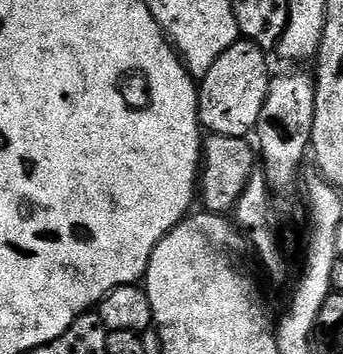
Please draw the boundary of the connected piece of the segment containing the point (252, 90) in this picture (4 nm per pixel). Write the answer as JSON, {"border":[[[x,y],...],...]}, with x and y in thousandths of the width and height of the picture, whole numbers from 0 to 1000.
{"border":[[[697,113],[615,181],[615,203],[603,203],[580,232],[580,328],[589,359],[612,381],[685,384],[726,390],[741,376],[755,316],[767,316],[767,294],[784,257],[784,175],[776,144],[738,119]]]}

